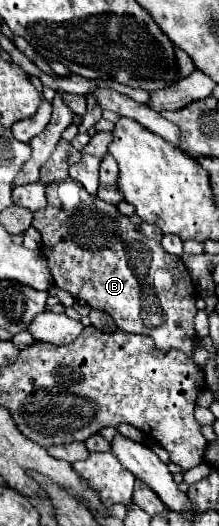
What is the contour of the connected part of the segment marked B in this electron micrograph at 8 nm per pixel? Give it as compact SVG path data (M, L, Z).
M73 178L49 184L45 196L47 208L37 210L33 214L31 226L43 238L41 250L51 268L55 286L67 290L71 296L75 296L75 300L83 300L91 308L107 312L123 332L147 334L155 340L159 350L167 352L169 348L179 348L191 358L195 346L195 330L193 330L193 318L197 314L195 300L199 292L183 260L163 250L161 228L157 228L157 224L141 220L137 214L123 216L117 210L117 206L107 204L97 196L89 194Z

